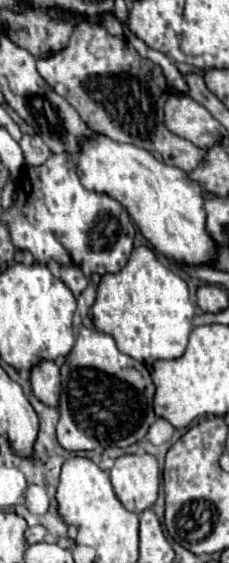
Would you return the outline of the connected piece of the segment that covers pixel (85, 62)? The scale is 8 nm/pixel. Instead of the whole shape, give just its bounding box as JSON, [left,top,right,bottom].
[37,20,203,172]

